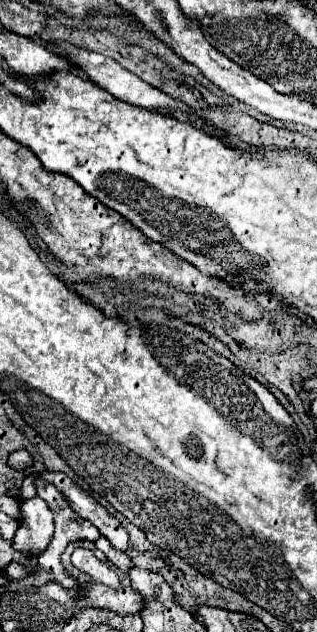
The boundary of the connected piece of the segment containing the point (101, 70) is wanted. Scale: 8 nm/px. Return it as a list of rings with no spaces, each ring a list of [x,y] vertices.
[[[58,42],[58,46],[62,48],[62,54],[66,52],[66,54],[70,56],[70,62],[78,62],[78,66],[82,66],[82,70],[86,70],[88,78],[94,80],[100,88],[108,90],[114,98],[118,98],[118,100],[122,100],[122,102],[128,102],[128,104],[134,104],[134,106],[140,106],[140,108],[158,108],[158,110],[164,108],[164,110],[170,110],[170,112],[180,110],[180,112],[184,112],[184,114],[188,116],[190,122],[196,122],[202,130],[206,130],[206,132],[210,130],[212,134],[218,134],[218,130],[208,128],[206,122],[204,122],[204,118],[198,116],[190,106],[186,106],[186,104],[182,104],[182,102],[178,102],[178,100],[166,96],[162,90],[158,90],[158,88],[146,84],[146,82],[140,80],[136,74],[132,74],[132,72],[128,72],[126,68],[122,68],[116,60],[112,60],[112,58],[108,58],[108,56],[102,56],[102,54],[98,54],[98,52],[88,52],[88,50],[74,48],[72,44],[64,44],[64,42]]]

